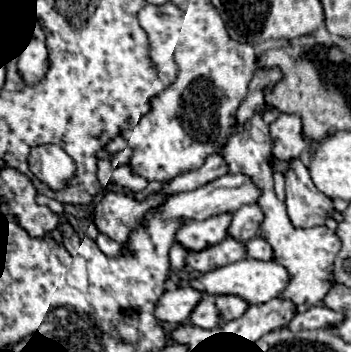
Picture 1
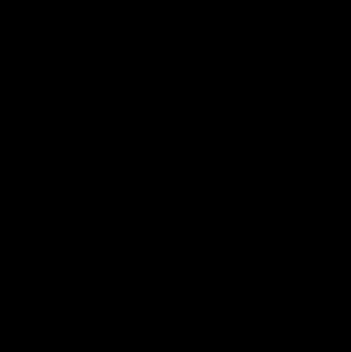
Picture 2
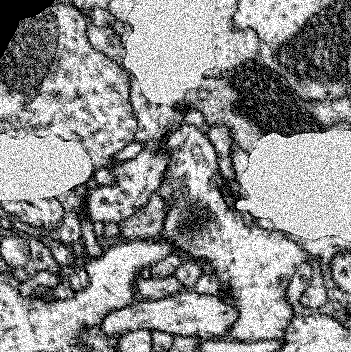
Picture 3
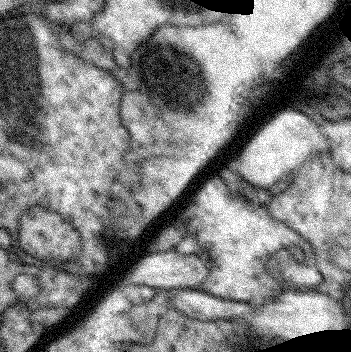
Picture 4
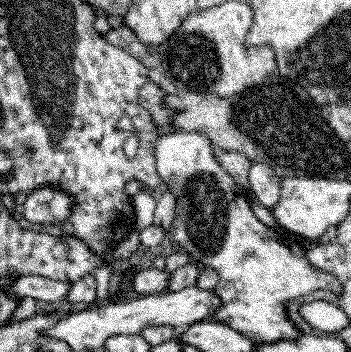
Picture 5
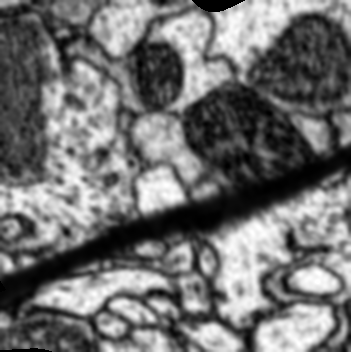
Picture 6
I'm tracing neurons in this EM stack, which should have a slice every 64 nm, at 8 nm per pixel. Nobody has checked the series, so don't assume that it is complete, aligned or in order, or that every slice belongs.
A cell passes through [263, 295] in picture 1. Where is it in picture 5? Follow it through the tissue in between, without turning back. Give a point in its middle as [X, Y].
[87, 331]

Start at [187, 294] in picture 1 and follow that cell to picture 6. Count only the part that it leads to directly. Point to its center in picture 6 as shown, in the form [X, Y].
[134, 311]

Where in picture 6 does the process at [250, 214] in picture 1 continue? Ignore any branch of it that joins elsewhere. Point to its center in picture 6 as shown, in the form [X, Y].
[175, 261]

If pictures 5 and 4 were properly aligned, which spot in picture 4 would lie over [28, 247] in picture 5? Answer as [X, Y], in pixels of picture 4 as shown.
[31, 279]

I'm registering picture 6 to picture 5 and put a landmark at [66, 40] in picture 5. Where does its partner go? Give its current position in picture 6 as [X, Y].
[32, 61]

